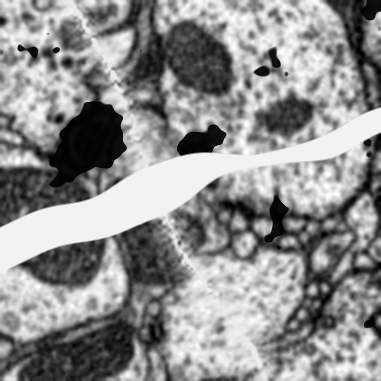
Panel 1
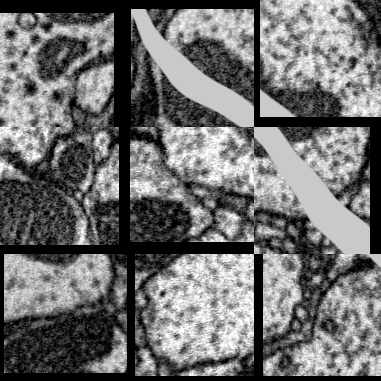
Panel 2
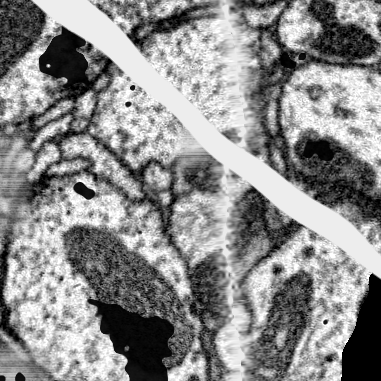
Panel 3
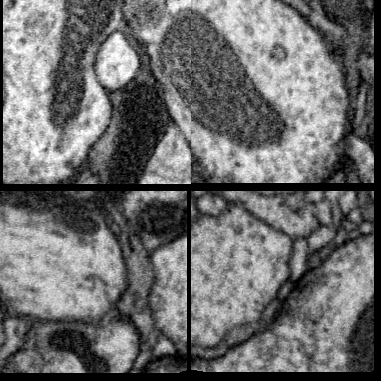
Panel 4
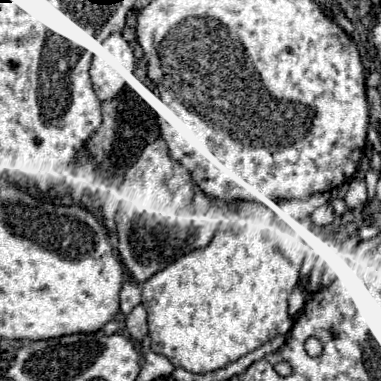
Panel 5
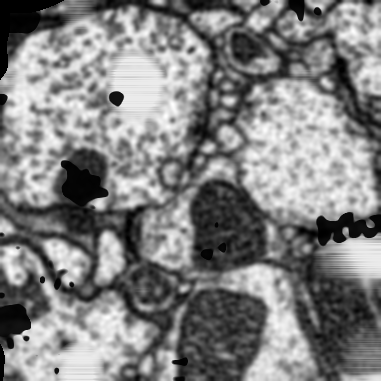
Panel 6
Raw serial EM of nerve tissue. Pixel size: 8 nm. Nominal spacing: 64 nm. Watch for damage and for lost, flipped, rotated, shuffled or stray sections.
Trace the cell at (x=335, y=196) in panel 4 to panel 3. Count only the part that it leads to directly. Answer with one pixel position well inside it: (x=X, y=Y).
(x=52, y=129)

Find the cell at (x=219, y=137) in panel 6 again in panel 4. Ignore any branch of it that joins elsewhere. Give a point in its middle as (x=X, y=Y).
(x=210, y=204)

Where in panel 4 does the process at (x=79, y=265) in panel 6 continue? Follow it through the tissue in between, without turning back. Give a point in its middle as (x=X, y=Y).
(x=116, y=63)

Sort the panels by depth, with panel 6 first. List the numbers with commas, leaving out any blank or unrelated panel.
6, 1, 2, 5, 3, 4

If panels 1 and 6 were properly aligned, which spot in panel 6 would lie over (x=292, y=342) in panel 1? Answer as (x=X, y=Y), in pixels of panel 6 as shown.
(x=344, y=86)

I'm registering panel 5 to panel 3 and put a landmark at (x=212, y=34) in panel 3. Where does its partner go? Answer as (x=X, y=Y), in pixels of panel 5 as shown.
(x=206, y=353)

